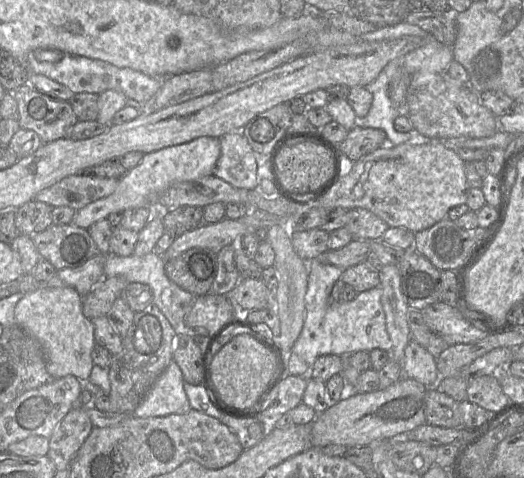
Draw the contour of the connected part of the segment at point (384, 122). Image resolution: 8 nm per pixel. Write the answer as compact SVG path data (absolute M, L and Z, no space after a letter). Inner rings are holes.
M397 59L390 61L379 76L367 88L373 95L373 101L368 114L357 118L355 126L378 128L385 131L387 145L399 145L419 139L414 132L398 132L394 128L394 120L399 116L389 96L389 85L399 71Z

